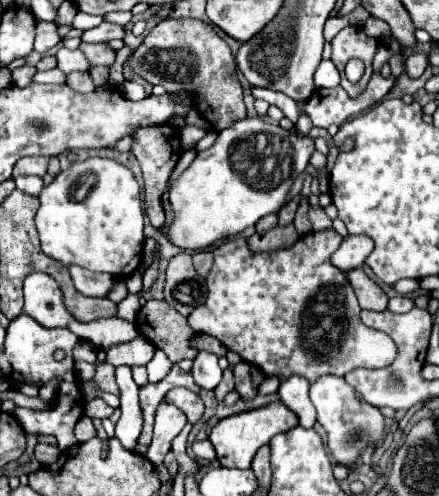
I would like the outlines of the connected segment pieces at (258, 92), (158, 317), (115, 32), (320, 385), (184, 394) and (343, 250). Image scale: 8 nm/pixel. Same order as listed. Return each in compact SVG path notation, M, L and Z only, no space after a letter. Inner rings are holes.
M253 88L253 96L261 98L261 100L267 100L269 104L281 108L283 114L285 114L285 118L289 118L295 124L295 114L299 114L299 106L295 108L295 102L289 96L285 96L281 92L267 90L267 88Z
M147 300L139 310L135 324L139 334L163 350L171 362L179 362L183 358L193 360L199 352L191 346L195 330L187 324L187 318L169 308L165 300Z
M103 22L101 26L91 28L91 30L85 30L85 34L83 34L83 42L107 42L111 38L123 40L125 38L125 28L119 26L119 24Z
M321 376L317 382L311 384L309 398L317 410L317 422L325 428L329 436L329 448L333 458L339 464L353 468L369 442L379 442L385 428L383 414L375 406L361 400L361 396L357 396L357 392L353 392L353 388L349 388L349 384L345 384L345 380L339 376Z
M173 388L171 392L167 392L165 398L169 402L173 402L179 410L183 410L191 424L195 424L203 416L203 408L205 408L203 400L195 392L191 392L187 388Z
M347 236L343 238L343 244L333 252L331 262L341 268L343 272L349 272L353 268L363 266L365 258L373 250L373 240L369 236Z

